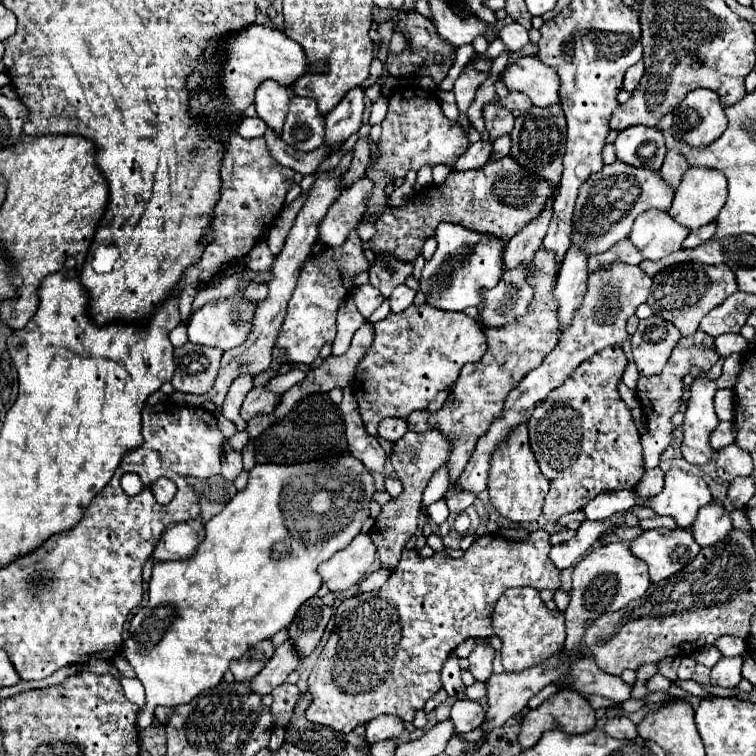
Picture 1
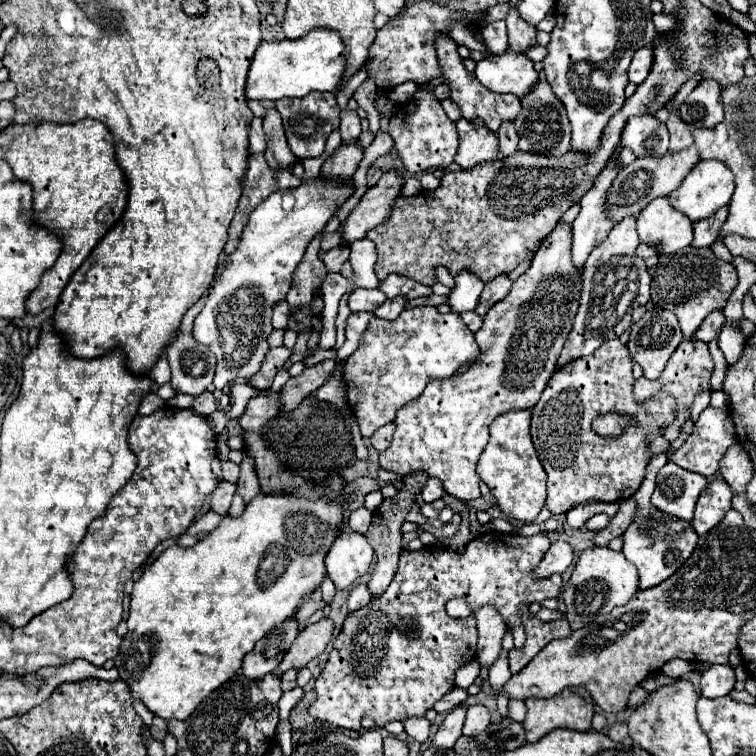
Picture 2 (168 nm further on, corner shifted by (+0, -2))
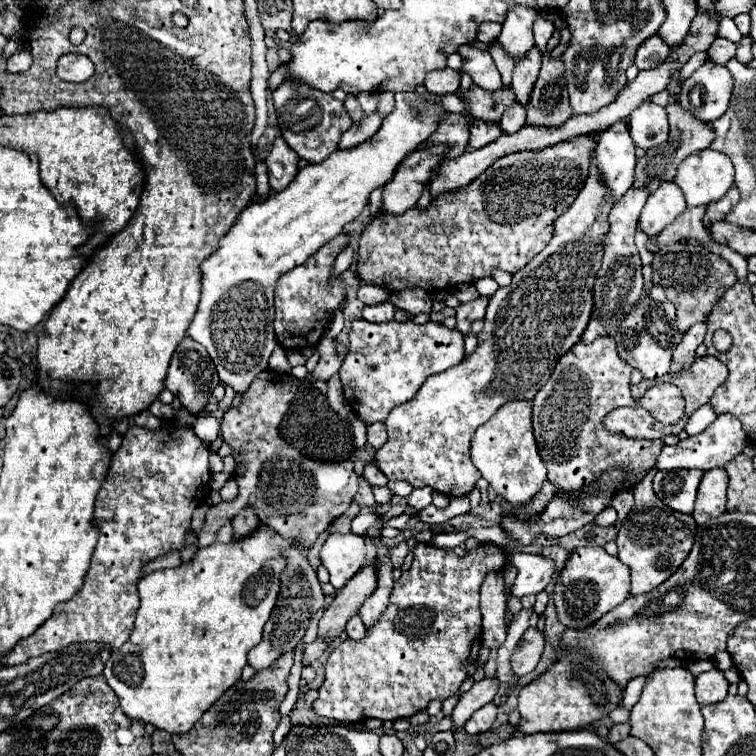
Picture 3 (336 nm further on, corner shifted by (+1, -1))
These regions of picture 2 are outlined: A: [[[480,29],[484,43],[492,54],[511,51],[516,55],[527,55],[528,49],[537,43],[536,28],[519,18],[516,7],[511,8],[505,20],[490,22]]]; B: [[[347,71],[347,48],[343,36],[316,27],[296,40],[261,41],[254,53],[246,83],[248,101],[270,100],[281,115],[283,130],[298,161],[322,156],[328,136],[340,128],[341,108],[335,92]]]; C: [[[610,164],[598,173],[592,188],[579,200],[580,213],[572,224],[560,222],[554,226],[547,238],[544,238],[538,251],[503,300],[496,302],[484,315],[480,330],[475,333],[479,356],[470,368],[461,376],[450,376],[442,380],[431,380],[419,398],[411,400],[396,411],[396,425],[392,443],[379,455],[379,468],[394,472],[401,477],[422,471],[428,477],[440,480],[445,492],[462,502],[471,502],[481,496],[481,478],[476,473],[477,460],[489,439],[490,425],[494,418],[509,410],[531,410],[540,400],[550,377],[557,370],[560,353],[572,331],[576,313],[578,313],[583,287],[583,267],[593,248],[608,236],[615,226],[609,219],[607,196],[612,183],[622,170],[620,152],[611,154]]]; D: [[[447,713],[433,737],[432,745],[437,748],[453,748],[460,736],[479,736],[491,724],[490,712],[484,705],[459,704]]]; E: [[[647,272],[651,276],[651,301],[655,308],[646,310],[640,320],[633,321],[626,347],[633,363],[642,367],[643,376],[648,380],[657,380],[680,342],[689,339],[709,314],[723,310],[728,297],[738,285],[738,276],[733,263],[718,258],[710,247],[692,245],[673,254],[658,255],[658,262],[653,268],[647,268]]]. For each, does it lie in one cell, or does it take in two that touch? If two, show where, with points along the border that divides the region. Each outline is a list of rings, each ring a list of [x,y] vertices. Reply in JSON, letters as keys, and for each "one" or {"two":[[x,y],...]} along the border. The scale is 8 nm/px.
{"A":{"two":[[505,20],[507,35],[508,50]]},"B":{"two":[[334,93],[330,91],[311,91],[306,95],[284,97],[275,102]]},"C":{"two":[[571,225],[571,261],[582,269]]},"D":{"two":[[469,706],[462,724],[463,734]]},"E":{"two":[[655,308],[666,308],[671,311],[677,317],[681,333],[685,338]]}}

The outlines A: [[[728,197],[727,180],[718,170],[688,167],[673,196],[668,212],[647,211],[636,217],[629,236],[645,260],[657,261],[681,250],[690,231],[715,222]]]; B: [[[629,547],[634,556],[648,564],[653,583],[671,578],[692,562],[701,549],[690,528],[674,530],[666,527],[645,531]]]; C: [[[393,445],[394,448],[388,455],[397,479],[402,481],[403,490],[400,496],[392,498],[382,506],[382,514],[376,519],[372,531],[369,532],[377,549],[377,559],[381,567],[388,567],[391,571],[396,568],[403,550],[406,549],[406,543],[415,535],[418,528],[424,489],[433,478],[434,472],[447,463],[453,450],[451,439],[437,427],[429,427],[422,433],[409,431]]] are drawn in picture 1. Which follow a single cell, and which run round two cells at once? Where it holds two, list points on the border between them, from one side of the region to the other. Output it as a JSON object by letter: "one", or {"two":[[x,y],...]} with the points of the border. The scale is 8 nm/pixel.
{"A":{"two":[[668,212],[671,217],[689,231]]},"B":"one","C":"one"}

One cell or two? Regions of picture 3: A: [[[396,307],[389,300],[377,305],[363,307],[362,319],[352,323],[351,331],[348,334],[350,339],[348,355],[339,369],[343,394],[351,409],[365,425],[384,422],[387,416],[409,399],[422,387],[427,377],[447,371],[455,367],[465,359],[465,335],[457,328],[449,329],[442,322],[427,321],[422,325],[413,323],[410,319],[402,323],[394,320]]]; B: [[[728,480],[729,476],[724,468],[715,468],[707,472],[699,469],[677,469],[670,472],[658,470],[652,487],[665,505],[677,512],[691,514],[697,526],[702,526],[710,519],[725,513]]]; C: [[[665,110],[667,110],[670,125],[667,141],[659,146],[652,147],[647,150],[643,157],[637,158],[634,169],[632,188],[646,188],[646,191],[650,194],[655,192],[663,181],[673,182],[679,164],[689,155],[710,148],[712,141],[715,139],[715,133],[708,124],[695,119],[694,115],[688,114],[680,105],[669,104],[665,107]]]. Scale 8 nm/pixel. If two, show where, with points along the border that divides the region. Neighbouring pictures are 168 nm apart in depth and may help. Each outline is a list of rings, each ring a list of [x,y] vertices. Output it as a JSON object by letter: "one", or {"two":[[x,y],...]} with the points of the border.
{"A":{"two":[[362,319],[365,318],[374,322],[393,320]]},"B":{"two":[[704,472],[697,487],[691,513]]},"C":"one"}

